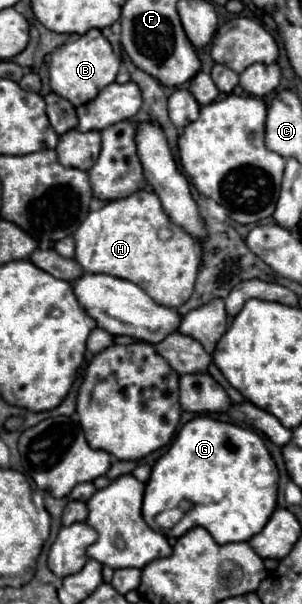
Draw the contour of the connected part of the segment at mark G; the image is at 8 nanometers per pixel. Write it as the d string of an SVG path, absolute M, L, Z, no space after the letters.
M194 417L188 421L172 441L166 455L162 455L146 483L142 515L150 525L156 525L166 535L176 531L176 539L188 529L200 525L220 543L248 541L260 533L276 509L278 493L278 469L272 461L262 437L252 429L242 429L232 423L224 423L212 417Z

